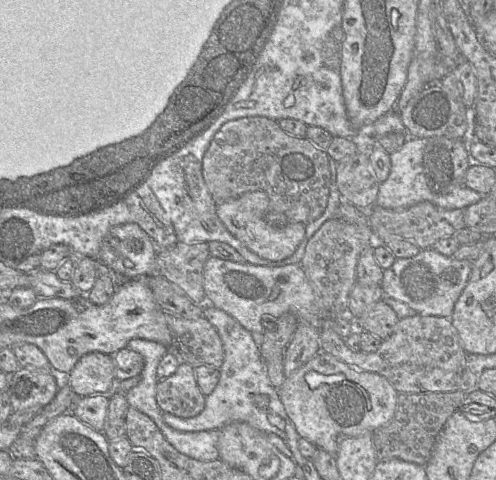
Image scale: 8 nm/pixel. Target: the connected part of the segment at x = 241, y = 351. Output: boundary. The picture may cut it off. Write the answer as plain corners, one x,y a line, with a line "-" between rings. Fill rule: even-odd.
206,302
202,306
203,316
216,329
223,344
224,361
219,368
220,378
212,393
205,397
205,407
200,414
192,418
180,418
163,413
164,423
181,432
197,432
220,430
233,422
245,422
264,433
279,436
291,451
294,462
297,462
297,455
301,454
298,449
298,441
301,437
285,411
278,389
273,387
269,380
266,363
262,359
259,346
252,338
252,333
236,319
210,303
-
259,395
268,396
269,402
266,408
258,408
254,405

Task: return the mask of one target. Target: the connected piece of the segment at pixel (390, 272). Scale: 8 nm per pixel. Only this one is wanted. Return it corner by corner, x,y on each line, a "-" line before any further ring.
429,248
411,258
396,258
391,267
384,270
381,287
390,298
401,301
422,316
438,316
450,319
454,305
466,287
473,261
457,260

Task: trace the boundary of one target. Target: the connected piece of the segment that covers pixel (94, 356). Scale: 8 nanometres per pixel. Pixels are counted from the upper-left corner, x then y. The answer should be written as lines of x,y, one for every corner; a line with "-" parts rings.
101,352
83,355
64,381
77,397
110,394
116,383
113,355

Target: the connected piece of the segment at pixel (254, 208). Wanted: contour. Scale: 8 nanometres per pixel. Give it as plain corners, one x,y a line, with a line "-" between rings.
261,190
247,192
240,197
217,204
216,212
227,230
249,250
267,260
284,260
290,257
303,240
306,225
300,222
275,226
266,220
268,195

